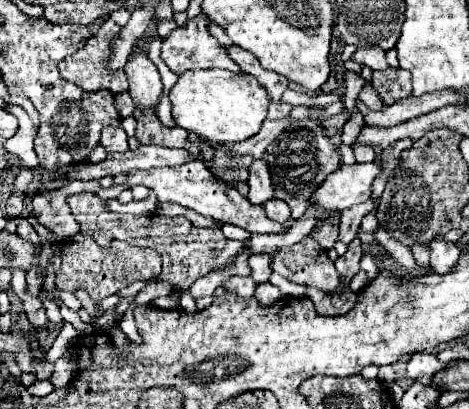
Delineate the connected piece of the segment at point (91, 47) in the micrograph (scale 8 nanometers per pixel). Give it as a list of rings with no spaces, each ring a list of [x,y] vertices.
[[[107,20],[99,30],[97,34],[81,48],[77,50],[75,54],[67,56],[65,60],[59,62],[59,72],[61,76],[67,80],[67,82],[73,82],[77,84],[79,88],[83,88],[85,92],[97,92],[97,90],[109,90],[113,94],[117,92],[125,92],[127,90],[127,76],[123,70],[117,70],[117,72],[109,72],[107,70],[107,62],[109,62],[109,42],[117,36],[121,28],[113,22],[113,20]]]

